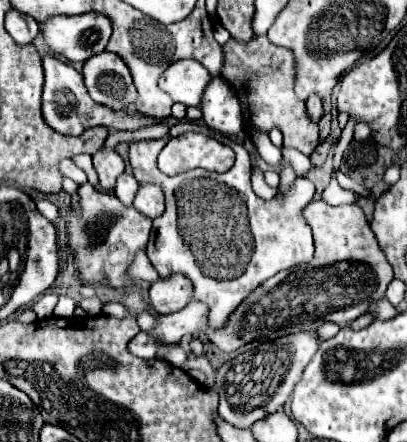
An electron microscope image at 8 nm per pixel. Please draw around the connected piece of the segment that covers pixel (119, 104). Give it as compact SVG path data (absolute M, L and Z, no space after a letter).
M113 52L91 56L83 66L83 78L95 102L113 110L131 110L137 90L131 80L129 68Z

